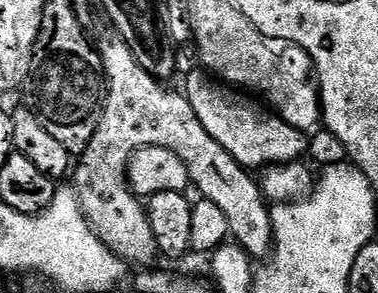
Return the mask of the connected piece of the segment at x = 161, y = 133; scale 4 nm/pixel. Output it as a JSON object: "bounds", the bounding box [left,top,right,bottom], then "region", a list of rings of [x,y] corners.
{"bounds":[74,32,274,268],"region":[[[112,32],[110,34],[109,38],[104,43],[99,43],[98,46],[100,59],[104,62],[104,72],[108,80],[108,98],[104,101],[104,115],[90,140],[90,144],[83,154],[79,155],[74,166],[74,178],[76,174],[74,189],[80,195],[80,207],[92,231],[106,244],[108,250],[115,252],[117,258],[123,258],[131,265],[133,262],[136,268],[148,268],[155,263],[152,262],[158,258],[155,249],[140,250],[142,226],[141,223],[140,226],[136,223],[138,198],[132,193],[128,184],[128,164],[132,161],[133,154],[142,147],[161,146],[177,154],[186,164],[191,185],[197,186],[203,197],[218,204],[222,208],[222,212],[226,212],[231,237],[248,253],[249,258],[253,260],[267,259],[274,249],[272,212],[264,197],[261,183],[257,179],[255,182],[248,175],[251,173],[245,167],[239,166],[234,160],[234,156],[230,156],[230,152],[226,152],[226,148],[222,148],[222,144],[218,144],[218,140],[214,140],[214,136],[210,136],[210,132],[206,132],[206,128],[202,128],[194,108],[183,93],[175,94],[174,91],[167,90],[164,87],[167,85],[161,79],[155,78],[146,68],[142,68],[136,62],[134,52],[130,52],[127,40],[120,33]]]}

